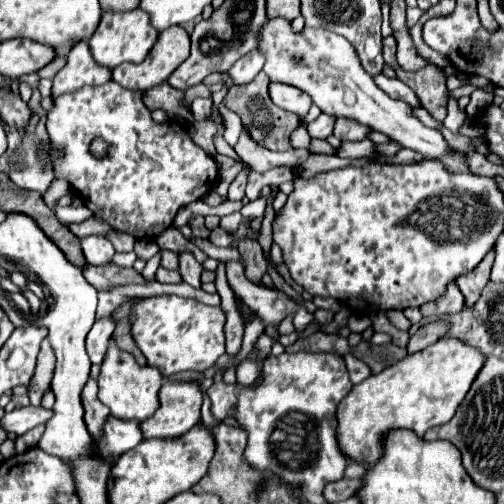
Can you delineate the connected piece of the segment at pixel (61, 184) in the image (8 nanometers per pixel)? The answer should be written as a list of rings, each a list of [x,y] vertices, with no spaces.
[[[54,180],[50,186],[48,186],[48,190],[46,190],[46,194],[44,194],[44,200],[46,200],[46,204],[50,206],[50,208],[54,208],[54,202],[58,200],[58,198],[62,198],[64,194],[68,194],[70,192],[70,184],[66,184],[66,180]]]

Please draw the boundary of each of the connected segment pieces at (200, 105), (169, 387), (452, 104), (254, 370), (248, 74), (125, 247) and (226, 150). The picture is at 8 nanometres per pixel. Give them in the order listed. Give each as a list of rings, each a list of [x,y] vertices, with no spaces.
[[[197,98],[192,102],[191,112],[195,121],[201,121],[209,117],[212,101],[207,98]]]
[[[164,382],[158,398],[160,398],[160,408],[148,420],[140,422],[144,440],[148,440],[148,438],[168,438],[168,440],[180,438],[200,420],[202,392],[196,382]]]
[[[449,98],[447,103],[447,116],[443,121],[443,125],[453,133],[458,133],[461,127],[461,120],[465,120],[466,116],[466,112],[460,109],[458,101],[455,98]]]
[[[244,360],[236,366],[236,378],[238,378],[238,384],[252,384],[256,380],[256,376],[260,374],[260,366],[256,362],[250,362],[250,360]]]
[[[252,50],[250,54],[236,60],[232,64],[232,68],[228,70],[228,74],[230,74],[234,84],[246,84],[246,82],[252,82],[256,78],[256,74],[262,70],[262,66],[264,66],[262,56]]]
[[[110,230],[110,232],[106,234],[106,238],[114,244],[116,252],[127,253],[134,250],[136,238],[130,234]]]
[[[218,138],[218,140],[214,142],[214,144],[216,144],[216,152],[220,152],[220,154],[226,154],[226,156],[230,156],[230,158],[234,158],[234,160],[236,160],[238,164],[242,164],[242,160],[240,160],[240,156],[236,154],[236,150],[234,150],[234,148],[232,148],[232,146],[230,146],[230,144],[228,144],[228,142],[224,140],[224,138]]]

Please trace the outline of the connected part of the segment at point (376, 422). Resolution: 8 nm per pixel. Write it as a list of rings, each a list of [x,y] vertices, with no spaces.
[[[440,338],[428,348],[408,354],[396,364],[372,374],[364,382],[356,384],[338,406],[336,436],[340,450],[356,462],[372,464],[380,456],[380,438],[386,430],[408,428],[418,436],[432,426],[446,424],[454,416],[458,404],[470,390],[470,384],[478,376],[486,362],[486,356],[458,338]]]

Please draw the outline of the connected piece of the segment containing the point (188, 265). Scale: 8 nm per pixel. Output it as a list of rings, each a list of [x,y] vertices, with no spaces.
[[[182,252],[182,254],[180,254],[180,268],[178,268],[178,272],[182,274],[184,282],[188,282],[190,286],[194,286],[194,288],[200,286],[202,264],[194,258],[192,252]]]

